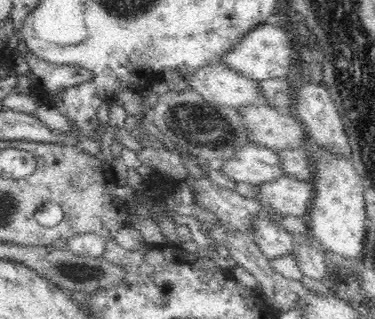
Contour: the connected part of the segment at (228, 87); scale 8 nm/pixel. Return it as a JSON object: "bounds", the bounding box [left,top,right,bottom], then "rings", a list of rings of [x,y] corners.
{"bounds":[188,62,263,109],"rings":[[[224,62],[196,69],[188,82],[210,103],[234,109],[263,103],[258,80],[248,79]]]}

